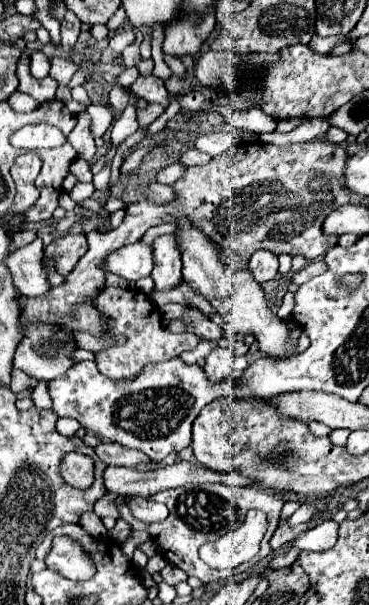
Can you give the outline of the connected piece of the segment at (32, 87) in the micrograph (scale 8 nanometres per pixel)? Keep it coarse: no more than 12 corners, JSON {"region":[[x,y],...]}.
{"region":[[29,59],[17,69],[19,91],[37,103],[55,99],[57,81],[53,77],[35,79]]}

